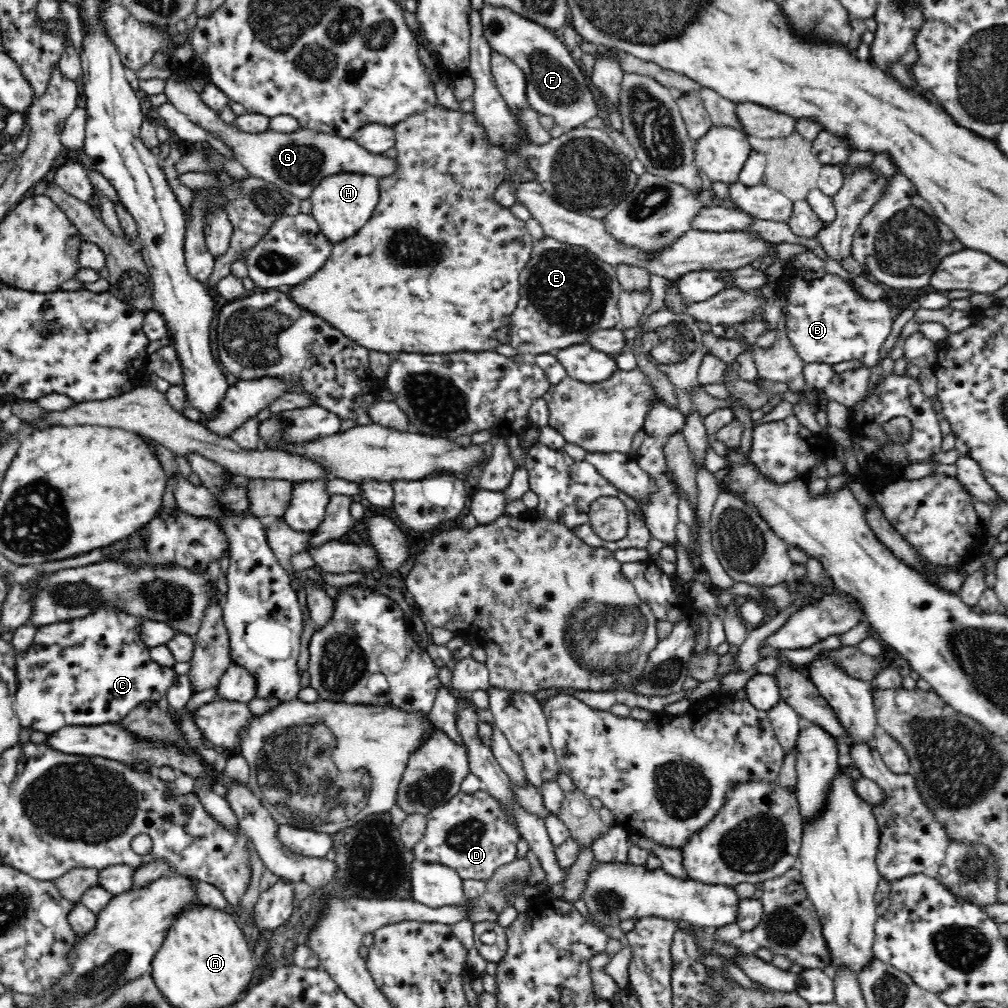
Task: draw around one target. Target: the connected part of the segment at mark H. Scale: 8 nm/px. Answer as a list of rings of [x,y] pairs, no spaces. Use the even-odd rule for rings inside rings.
[[[340,172],[320,180],[310,194],[311,215],[320,232],[332,244],[353,237],[373,216],[378,202],[378,177],[372,174]]]

